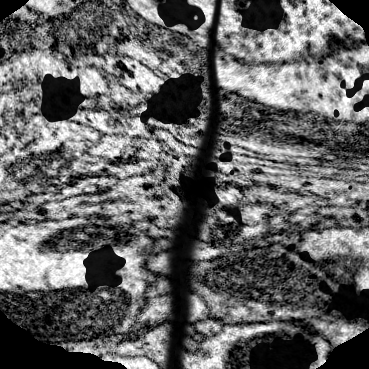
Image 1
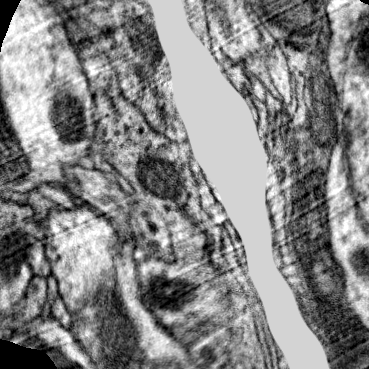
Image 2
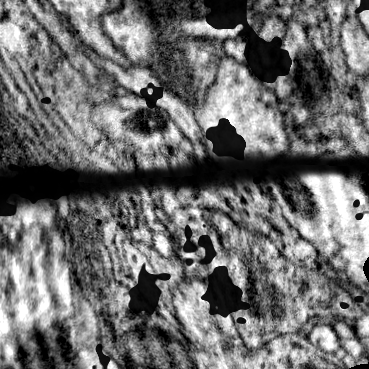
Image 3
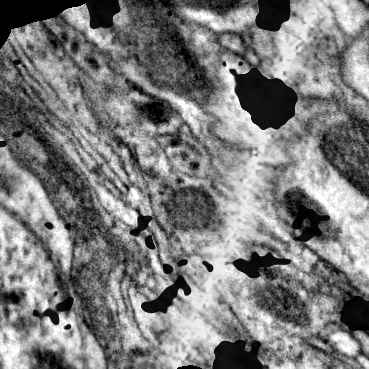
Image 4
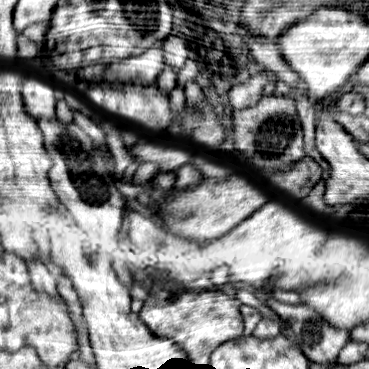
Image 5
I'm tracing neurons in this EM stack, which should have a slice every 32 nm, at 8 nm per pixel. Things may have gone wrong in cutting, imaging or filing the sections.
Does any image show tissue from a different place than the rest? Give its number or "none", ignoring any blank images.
5

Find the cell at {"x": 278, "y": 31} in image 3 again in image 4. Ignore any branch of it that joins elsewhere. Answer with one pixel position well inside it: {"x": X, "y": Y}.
{"x": 263, "y": 42}

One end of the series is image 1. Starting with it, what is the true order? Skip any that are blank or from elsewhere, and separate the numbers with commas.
1, 4, 2, 3

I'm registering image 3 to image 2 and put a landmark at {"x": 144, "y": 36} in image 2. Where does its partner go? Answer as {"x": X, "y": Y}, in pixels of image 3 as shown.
{"x": 271, "y": 304}

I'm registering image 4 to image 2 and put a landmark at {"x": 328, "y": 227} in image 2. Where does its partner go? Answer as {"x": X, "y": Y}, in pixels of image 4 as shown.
{"x": 51, "y": 203}

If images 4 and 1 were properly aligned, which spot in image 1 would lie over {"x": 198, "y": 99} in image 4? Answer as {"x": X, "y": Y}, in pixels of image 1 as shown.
{"x": 203, "y": 264}

